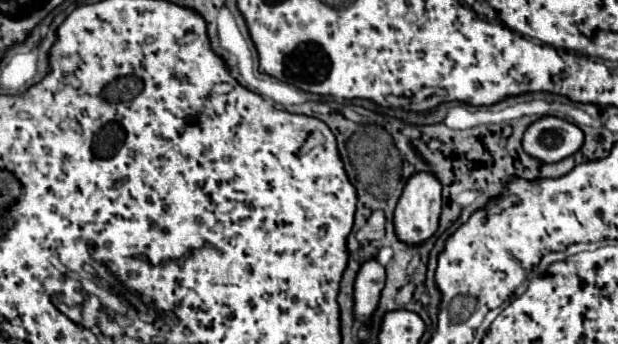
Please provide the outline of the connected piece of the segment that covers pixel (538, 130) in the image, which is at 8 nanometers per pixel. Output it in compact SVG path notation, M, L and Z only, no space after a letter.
M541 117L531 123L523 135L523 149L543 163L555 163L573 155L583 145L583 133L577 125L559 117Z

